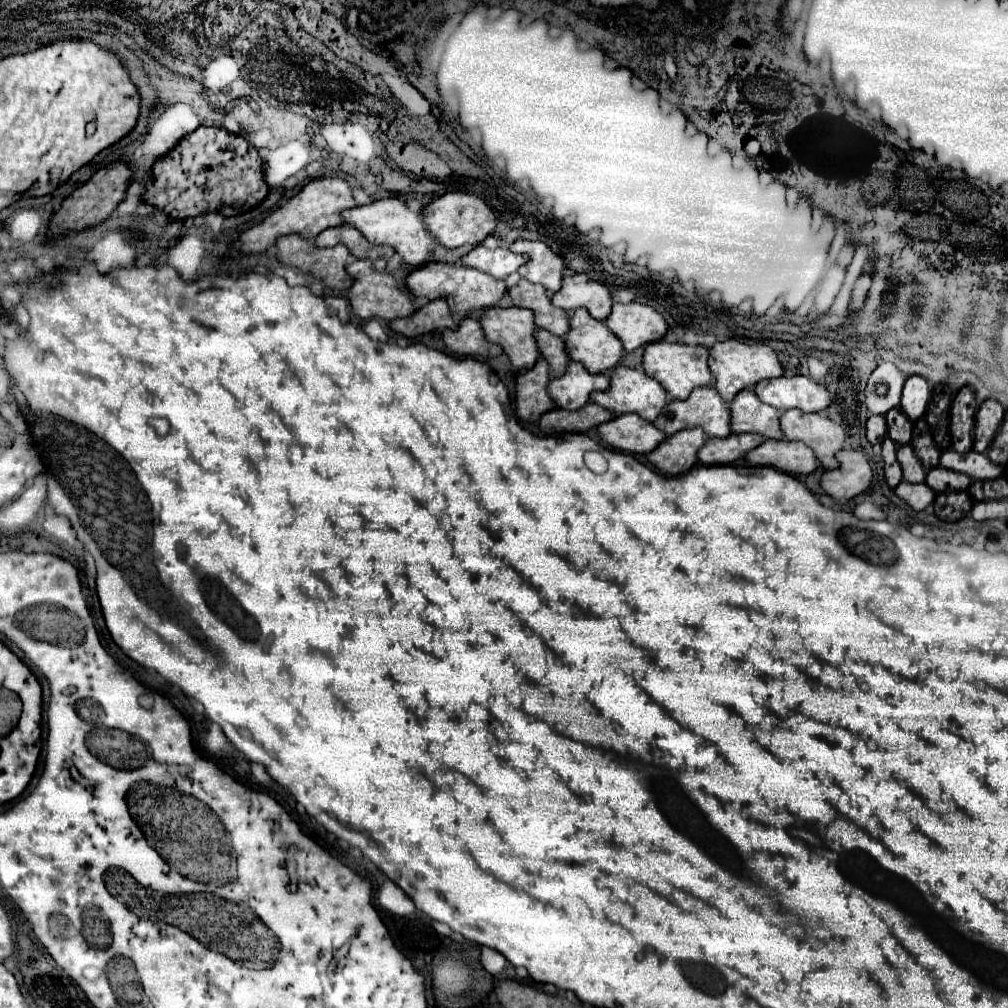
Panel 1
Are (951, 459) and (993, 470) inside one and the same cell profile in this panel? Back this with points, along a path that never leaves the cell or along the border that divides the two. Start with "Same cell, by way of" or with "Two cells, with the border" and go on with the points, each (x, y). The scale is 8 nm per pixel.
Same cell, by way of (959, 466)

